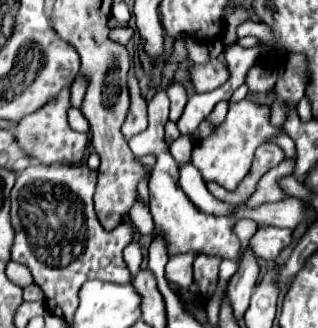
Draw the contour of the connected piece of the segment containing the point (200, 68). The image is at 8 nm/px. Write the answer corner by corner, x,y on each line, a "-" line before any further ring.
219,40
214,41
214,43
208,43
210,63
206,63
206,65
194,65
190,69
190,77
192,77
196,93
212,91
212,89
220,87
224,81
228,81
228,77
230,77
228,67
222,65
218,60
218,56
222,53
223,49
222,42

